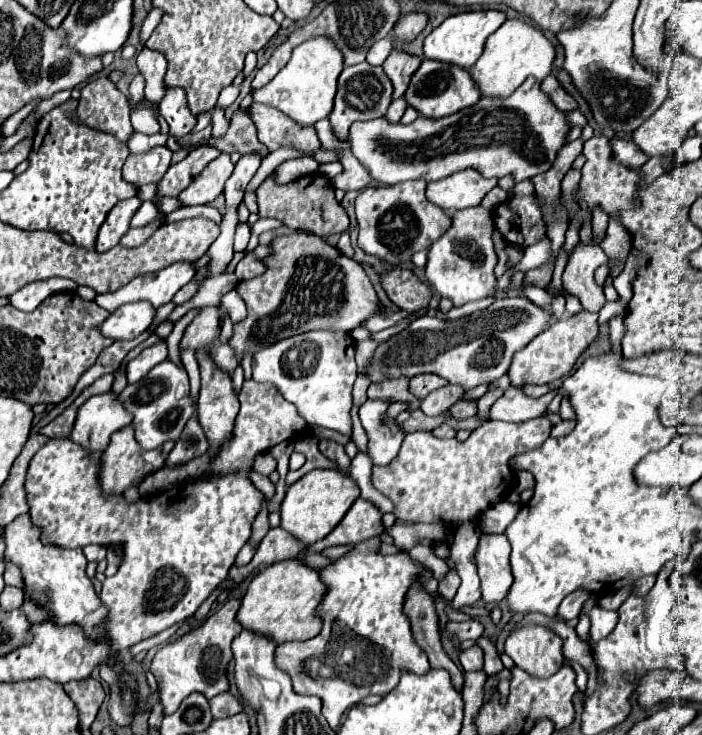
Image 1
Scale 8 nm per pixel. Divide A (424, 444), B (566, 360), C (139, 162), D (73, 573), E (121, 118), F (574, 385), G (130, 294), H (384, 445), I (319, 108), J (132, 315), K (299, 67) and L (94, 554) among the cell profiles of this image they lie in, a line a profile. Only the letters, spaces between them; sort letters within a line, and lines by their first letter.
A
B
C
D
E
F
G
H
I K
J
L

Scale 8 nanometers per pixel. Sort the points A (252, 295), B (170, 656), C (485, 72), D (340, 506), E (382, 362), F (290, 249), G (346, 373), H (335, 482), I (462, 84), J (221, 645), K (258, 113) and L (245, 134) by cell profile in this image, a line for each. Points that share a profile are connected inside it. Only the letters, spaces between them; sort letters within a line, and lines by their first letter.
A F
B J
C
D H
E
G
I
K
L

